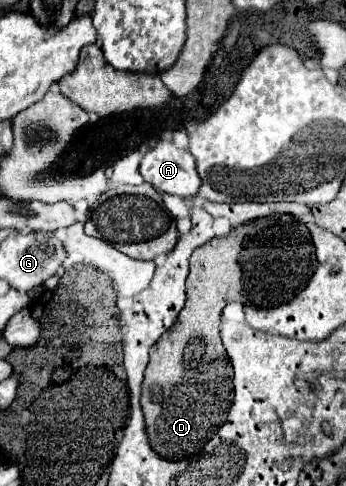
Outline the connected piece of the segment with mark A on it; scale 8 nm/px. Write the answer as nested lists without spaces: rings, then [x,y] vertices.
[[[158,141],[158,145],[144,155],[144,159],[140,163],[140,173],[142,173],[144,181],[148,181],[160,193],[174,193],[174,195],[182,195],[182,197],[192,197],[198,193],[198,189],[202,185],[192,153],[178,149],[172,141]]]

